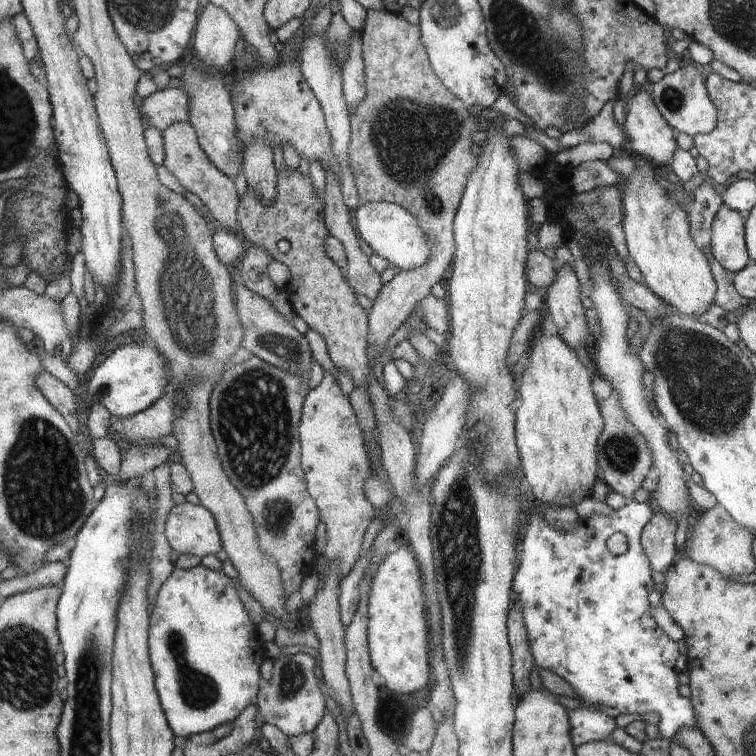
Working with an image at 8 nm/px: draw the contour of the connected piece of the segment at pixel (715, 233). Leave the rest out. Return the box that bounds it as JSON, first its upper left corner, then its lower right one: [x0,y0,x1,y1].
[711,205,752,273]

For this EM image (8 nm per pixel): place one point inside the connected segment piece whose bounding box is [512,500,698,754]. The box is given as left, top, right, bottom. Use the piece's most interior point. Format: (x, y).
(587, 616)

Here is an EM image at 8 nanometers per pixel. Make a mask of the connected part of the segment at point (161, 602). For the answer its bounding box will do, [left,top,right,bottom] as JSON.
[148,565,272,738]

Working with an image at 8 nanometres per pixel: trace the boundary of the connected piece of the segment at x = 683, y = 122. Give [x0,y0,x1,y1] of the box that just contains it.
[651,61,718,137]

